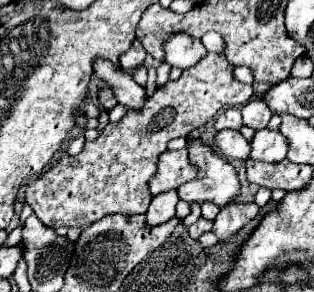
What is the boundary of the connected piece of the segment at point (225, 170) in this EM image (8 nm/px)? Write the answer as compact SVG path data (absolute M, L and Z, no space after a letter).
M191 139L189 145L187 145L187 151L189 151L189 163L195 165L199 171L197 171L197 177L185 185L181 185L177 191L179 191L179 197L187 203L215 203L219 207L227 207L231 205L239 193L241 193L241 185L239 185L239 177L237 177L237 171L235 167L221 159L209 143L205 143L203 139Z

